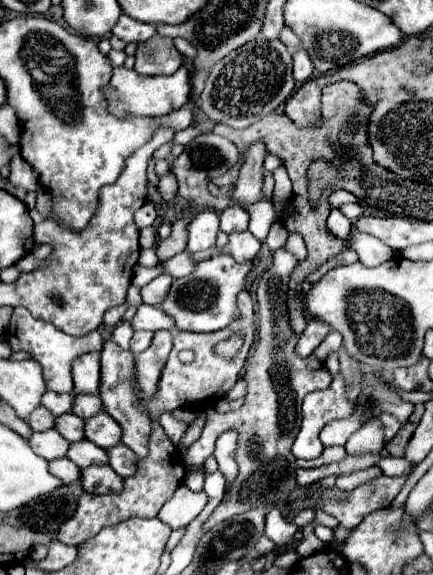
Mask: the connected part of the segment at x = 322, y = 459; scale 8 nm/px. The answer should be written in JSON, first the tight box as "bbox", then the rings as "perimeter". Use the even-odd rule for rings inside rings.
{"bbox":[298,445,346,467],"perimeter":[[[338,445],[336,447],[324,447],[320,457],[310,459],[310,461],[298,461],[298,467],[320,467],[320,465],[326,465],[332,461],[340,461],[344,455],[346,455],[344,447],[338,447]]]}

